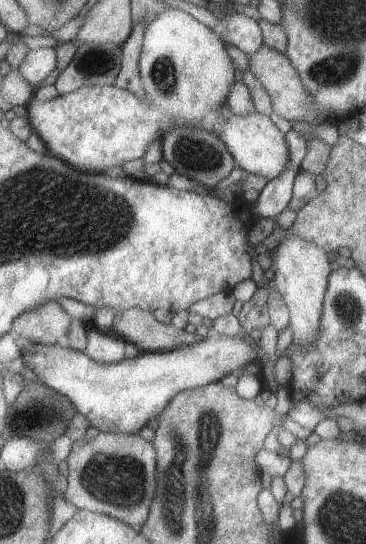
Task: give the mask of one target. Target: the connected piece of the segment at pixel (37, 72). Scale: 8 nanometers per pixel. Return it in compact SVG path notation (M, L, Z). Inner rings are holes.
M42 47L29 54L20 71L33 85L39 87L55 69L58 69L58 65L59 53L57 53L57 48Z

